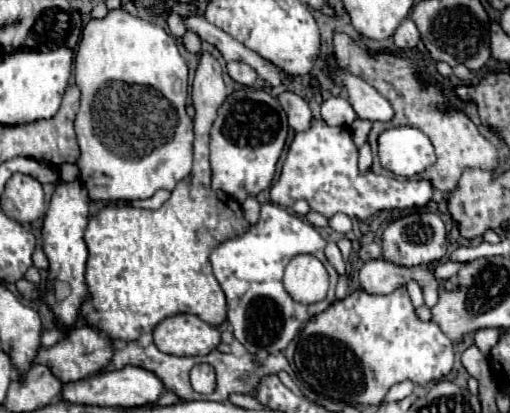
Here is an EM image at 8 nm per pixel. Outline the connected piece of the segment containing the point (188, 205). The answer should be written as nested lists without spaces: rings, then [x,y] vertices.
[[[200,54],[200,66],[196,70],[196,78],[192,84],[192,104],[196,110],[194,118],[194,166],[188,178],[184,178],[174,190],[168,202],[162,204],[158,210],[144,210],[144,208],[132,208],[124,204],[110,204],[104,206],[94,218],[90,218],[86,228],[86,246],[88,246],[88,266],[86,266],[86,284],[90,288],[92,300],[82,304],[82,316],[90,326],[96,326],[96,330],[104,332],[112,340],[124,340],[132,342],[138,340],[144,332],[152,332],[164,318],[176,316],[176,314],[196,314],[204,322],[212,326],[220,326],[226,320],[226,296],[214,278],[210,270],[208,256],[210,252],[224,240],[236,238],[248,228],[248,222],[244,220],[242,208],[236,200],[224,198],[218,190],[210,186],[212,180],[212,168],[210,168],[210,130],[212,122],[216,120],[216,110],[224,104],[224,98],[228,98],[222,70],[216,58],[210,54]]]

